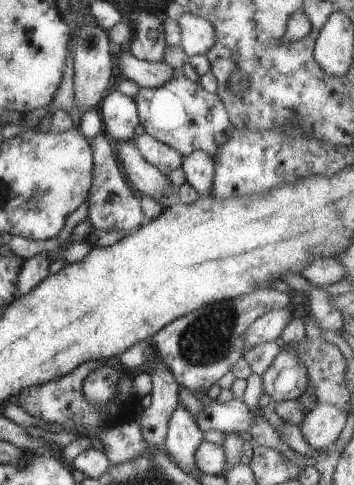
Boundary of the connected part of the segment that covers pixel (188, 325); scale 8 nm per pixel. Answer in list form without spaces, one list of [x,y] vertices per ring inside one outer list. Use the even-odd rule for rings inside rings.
[[[270,287],[258,288],[252,294],[238,298],[206,304],[200,310],[176,318],[152,336],[156,356],[164,360],[164,364],[172,370],[178,386],[183,386],[192,394],[200,390],[207,396],[212,385],[244,356],[244,332],[262,314],[290,306],[290,298],[288,292],[280,292]]]

